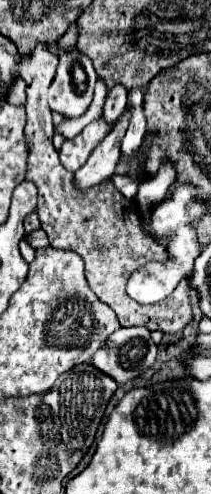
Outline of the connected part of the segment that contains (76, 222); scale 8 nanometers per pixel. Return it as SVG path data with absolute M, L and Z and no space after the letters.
M37 45L29 57L21 57L17 71L27 83L27 139L31 143L29 151L29 169L27 179L33 181L39 189L37 201L37 215L41 221L41 229L47 233L51 247L61 247L75 251L85 261L85 277L97 299L107 303L119 323L123 327L143 325L149 331L163 331L163 333L177 333L191 321L191 285L189 279L183 279L175 291L157 305L141 305L133 301L125 293L127 279L135 269L145 265L147 261L165 261L167 249L157 245L151 237L141 231L141 217L135 201L127 201L111 181L99 183L89 191L77 191L73 183L73 173L61 167L59 155L53 149L53 117L47 101L47 91L53 81L57 69L57 55L51 53L45 45Z

